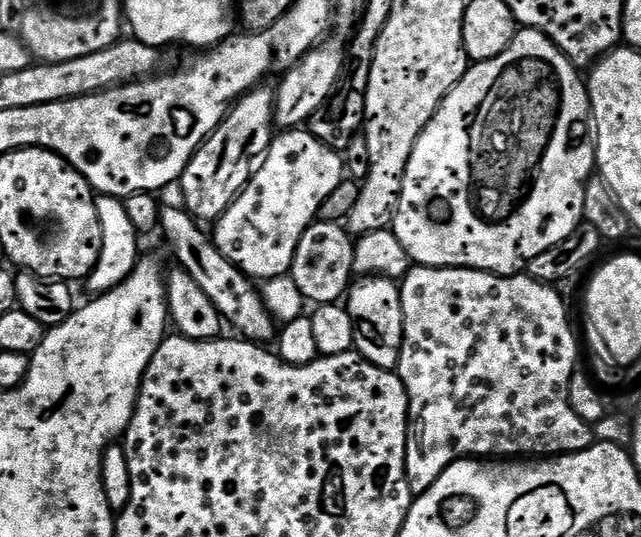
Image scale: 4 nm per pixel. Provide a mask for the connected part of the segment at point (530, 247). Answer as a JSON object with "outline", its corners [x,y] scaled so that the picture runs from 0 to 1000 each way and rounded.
{"outline":[[[811,52],[796,86],[777,108],[738,117],[730,134],[702,168],[702,175],[686,192],[677,220],[665,235],[665,242],[652,257],[646,272],[646,287],[640,287],[640,302],[633,309],[633,324],[627,339],[627,369],[621,376],[618,404],[610,430],[627,451],[638,486],[665,499],[738,499],[747,507],[769,507],[772,514],[803,514],[822,501],[824,490],[846,466],[858,466],[858,458],[871,458],[911,408],[911,371],[914,343],[931,318],[930,255],[924,229],[924,194],[917,188],[917,158],[906,136],[864,86],[864,78],[852,63],[832,52]]]}

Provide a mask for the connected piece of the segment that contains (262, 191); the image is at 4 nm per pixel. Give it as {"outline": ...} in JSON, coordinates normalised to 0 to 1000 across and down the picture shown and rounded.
{"outline":[[[479,242],[438,244],[418,274],[415,289],[404,300],[379,354],[368,372],[335,412],[334,449],[340,466],[359,490],[399,525],[417,525],[454,508],[459,466],[471,436],[499,400],[502,376],[515,369],[521,346],[538,333],[538,292],[515,272],[496,264]]]}

